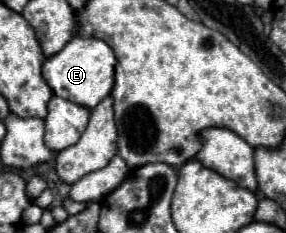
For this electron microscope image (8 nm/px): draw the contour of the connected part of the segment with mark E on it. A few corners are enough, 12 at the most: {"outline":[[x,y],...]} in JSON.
{"outline":[[75,35],[43,63],[55,95],[93,109],[111,93],[115,53]]}

